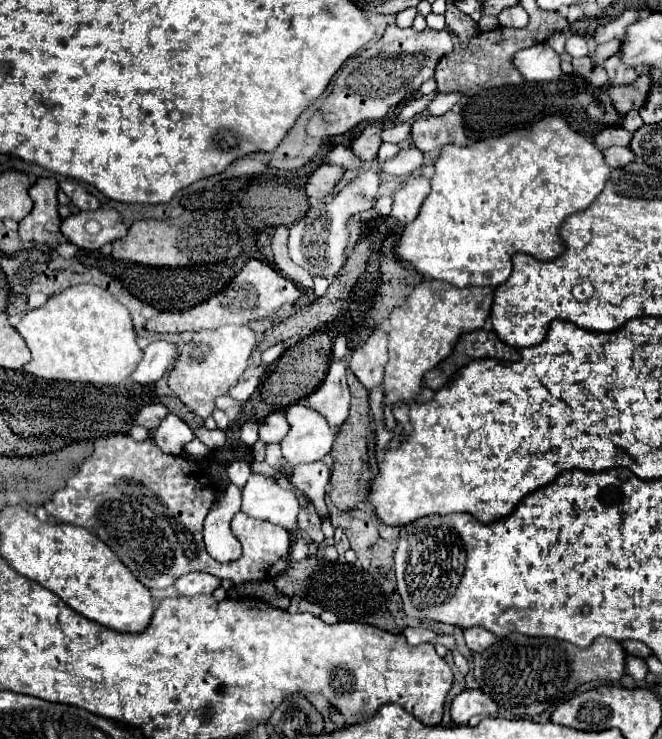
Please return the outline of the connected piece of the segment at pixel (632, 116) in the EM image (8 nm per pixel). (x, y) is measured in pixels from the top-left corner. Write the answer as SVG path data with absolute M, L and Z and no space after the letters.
M633 109L633 111L629 111L625 117L623 117L623 123L621 123L627 131L631 131L631 133L635 133L641 125L643 125L643 119L641 119L641 115L639 115L639 111L637 109Z

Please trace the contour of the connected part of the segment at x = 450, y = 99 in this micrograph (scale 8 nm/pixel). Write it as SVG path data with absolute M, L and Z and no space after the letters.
M449 93L449 95L437 95L431 103L429 103L429 111L431 111L431 115L441 115L441 113L447 113L447 111L451 111L451 107L455 105L455 103L459 103L461 101L461 97L463 97L463 93Z

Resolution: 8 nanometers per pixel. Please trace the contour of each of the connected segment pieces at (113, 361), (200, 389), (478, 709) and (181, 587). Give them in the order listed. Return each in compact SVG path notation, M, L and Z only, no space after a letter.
M75 285L53 295L43 307L29 311L17 331L31 349L31 361L25 371L41 379L117 385L131 377L143 359L129 311L97 285Z
M225 325L217 331L199 331L193 339L183 347L179 359L175 361L169 373L171 391L199 417L211 417L215 409L215 399L225 395L243 371L249 367L249 357L255 347L255 333L249 327L241 325Z
M461 691L451 703L451 719L455 723L467 723L473 715L495 715L497 703L483 691Z
M187 573L177 583L175 589L179 595L197 595L197 593L213 593L221 585L221 579L207 573Z

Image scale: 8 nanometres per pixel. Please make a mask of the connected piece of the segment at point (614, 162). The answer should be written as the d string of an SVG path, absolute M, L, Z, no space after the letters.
M609 147L603 151L605 155L605 161L607 165L611 165L613 169L621 169L621 167L627 167L629 163L635 161L635 155L629 147Z

